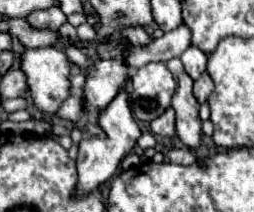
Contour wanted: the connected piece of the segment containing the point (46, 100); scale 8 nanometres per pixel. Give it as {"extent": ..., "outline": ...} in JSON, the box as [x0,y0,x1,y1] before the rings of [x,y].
{"extent":[20,47,70,115],"outline":[[[58,47],[26,49],[20,55],[20,67],[28,77],[28,89],[34,105],[48,115],[56,115],[70,97],[70,65]]]}

